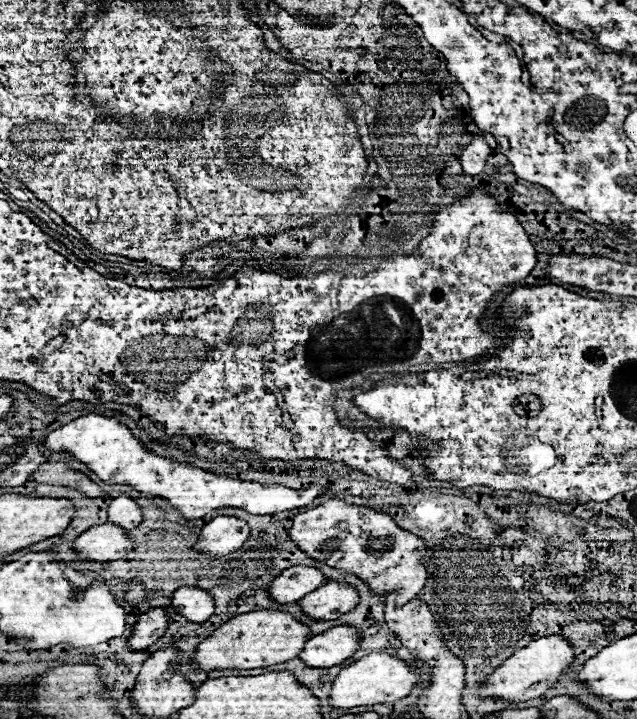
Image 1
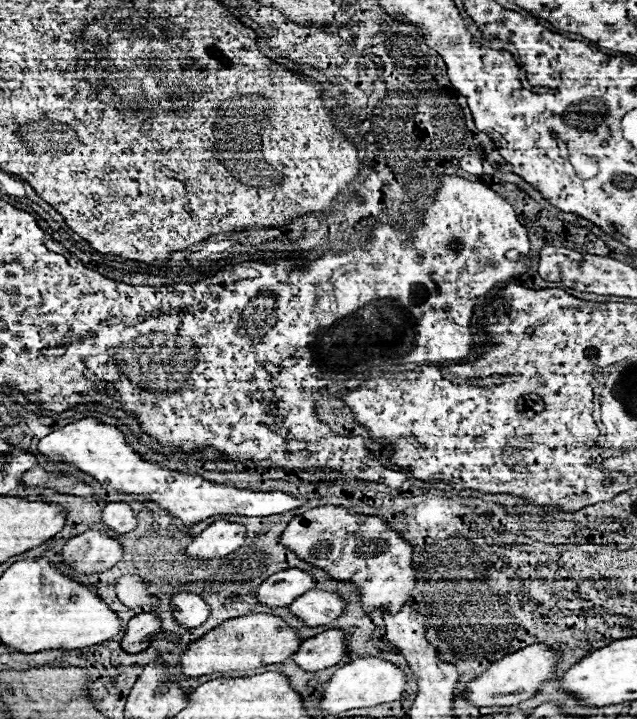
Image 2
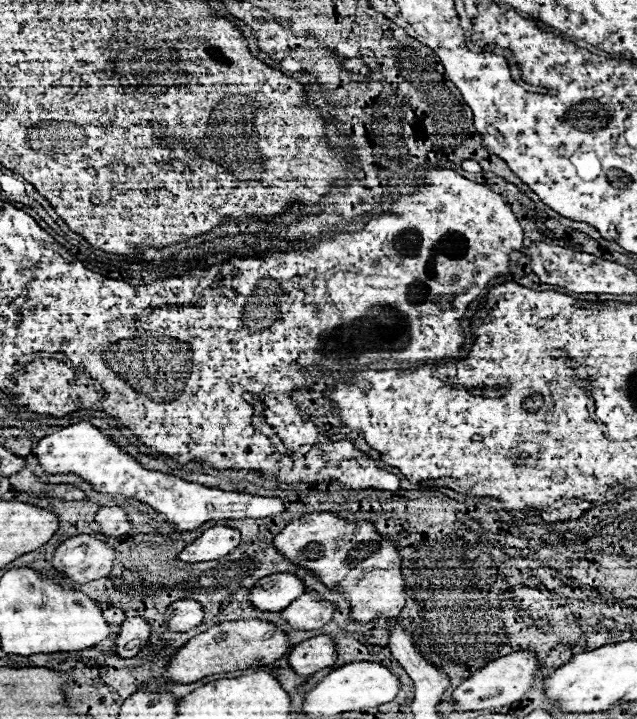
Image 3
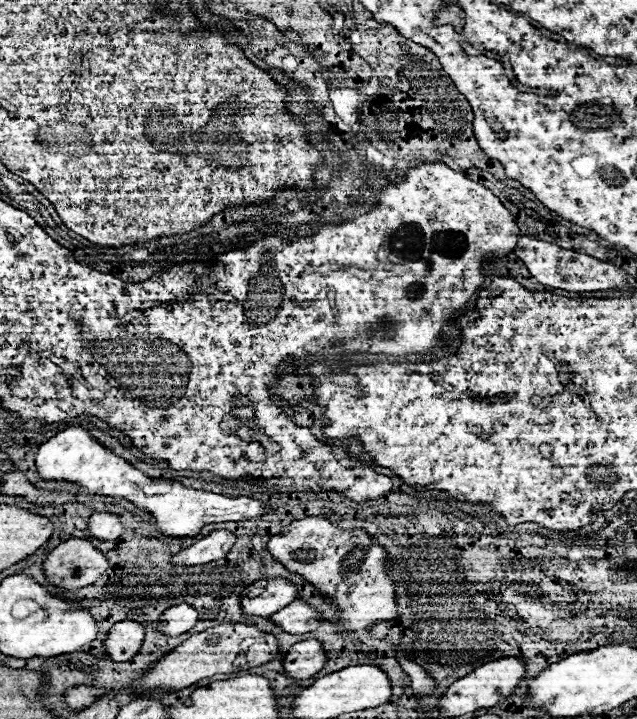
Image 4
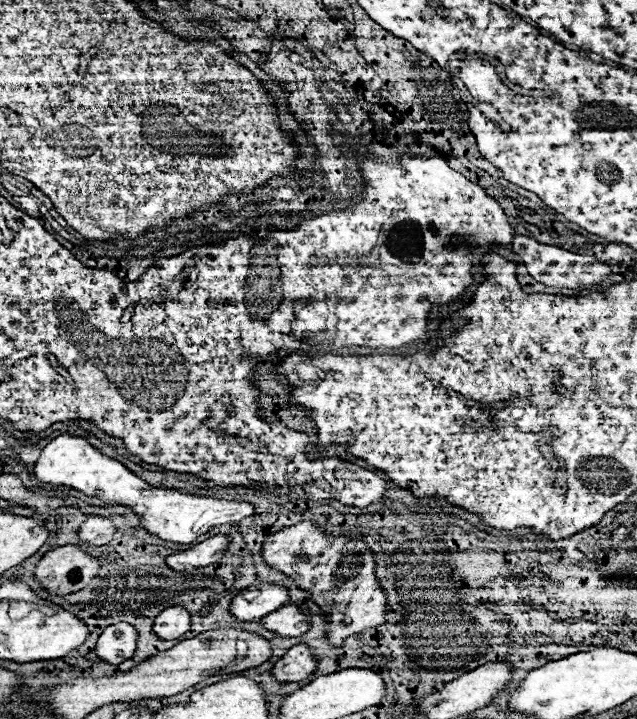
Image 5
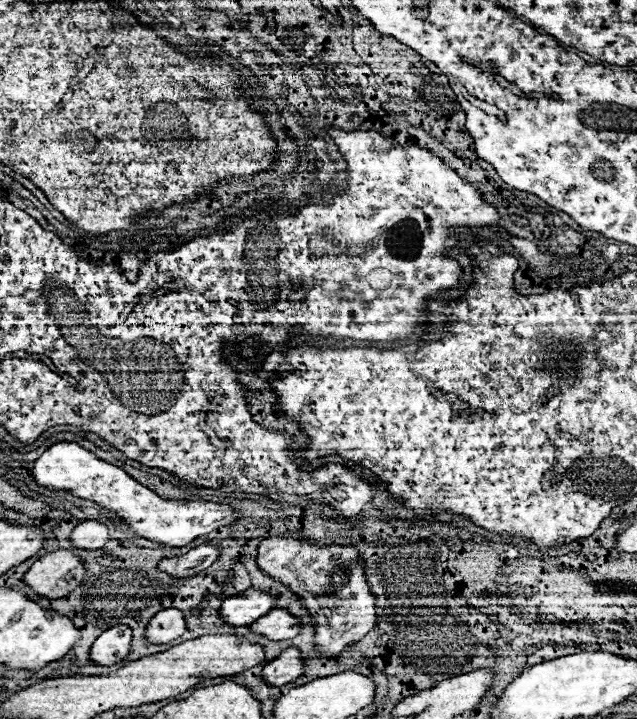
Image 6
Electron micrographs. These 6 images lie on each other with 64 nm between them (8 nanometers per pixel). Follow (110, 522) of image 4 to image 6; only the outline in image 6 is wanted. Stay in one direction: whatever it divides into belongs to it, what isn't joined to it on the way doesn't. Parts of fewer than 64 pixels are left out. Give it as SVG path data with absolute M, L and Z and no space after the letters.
M84 520L72 532L72 544L76 548L98 550L98 548L104 548L106 542L108 542L108 526L104 522Z

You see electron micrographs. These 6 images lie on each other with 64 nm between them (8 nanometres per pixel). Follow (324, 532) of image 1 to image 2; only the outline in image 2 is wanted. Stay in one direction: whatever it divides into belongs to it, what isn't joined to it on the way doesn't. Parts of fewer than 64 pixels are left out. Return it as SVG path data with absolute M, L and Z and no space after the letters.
M334 504L318 506L294 516L282 534L282 544L298 554L300 560L324 568L334 580L354 582L362 594L364 612L372 612L374 608L392 614L398 612L418 582L418 572L412 566L414 546L380 516L352 514L348 508Z

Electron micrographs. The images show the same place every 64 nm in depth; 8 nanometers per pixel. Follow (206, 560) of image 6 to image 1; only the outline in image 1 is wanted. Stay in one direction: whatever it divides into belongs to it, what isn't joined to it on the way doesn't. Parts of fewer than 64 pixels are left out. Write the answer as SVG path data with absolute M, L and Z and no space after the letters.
M216 516L202 528L200 540L194 544L200 552L224 556L238 550L250 536L250 528L236 516Z

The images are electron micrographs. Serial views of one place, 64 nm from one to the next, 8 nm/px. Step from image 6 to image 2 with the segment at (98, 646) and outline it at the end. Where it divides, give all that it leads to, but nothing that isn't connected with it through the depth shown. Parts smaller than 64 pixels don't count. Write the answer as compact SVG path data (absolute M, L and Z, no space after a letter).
M142 612L128 620L122 650L128 654L142 652L150 646L152 638L160 632L160 618L154 612Z

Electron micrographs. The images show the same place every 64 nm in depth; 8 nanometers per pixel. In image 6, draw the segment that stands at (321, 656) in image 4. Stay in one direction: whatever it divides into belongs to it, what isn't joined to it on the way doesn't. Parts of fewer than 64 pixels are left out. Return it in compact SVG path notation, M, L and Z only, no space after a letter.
M288 648L276 660L272 660L264 666L262 678L270 686L280 686L280 684L288 684L288 680L296 680L298 676L302 676L304 668L306 668L306 664L304 664L304 658L300 656L300 650Z

